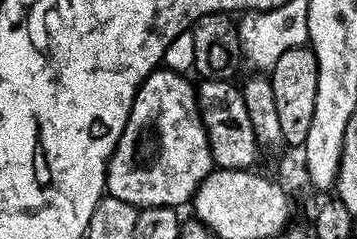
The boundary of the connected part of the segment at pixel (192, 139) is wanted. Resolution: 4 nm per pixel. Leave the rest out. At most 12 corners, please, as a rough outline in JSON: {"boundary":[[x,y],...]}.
{"boundary":[[150,72],[106,191],[178,209],[213,169],[186,75]]}

